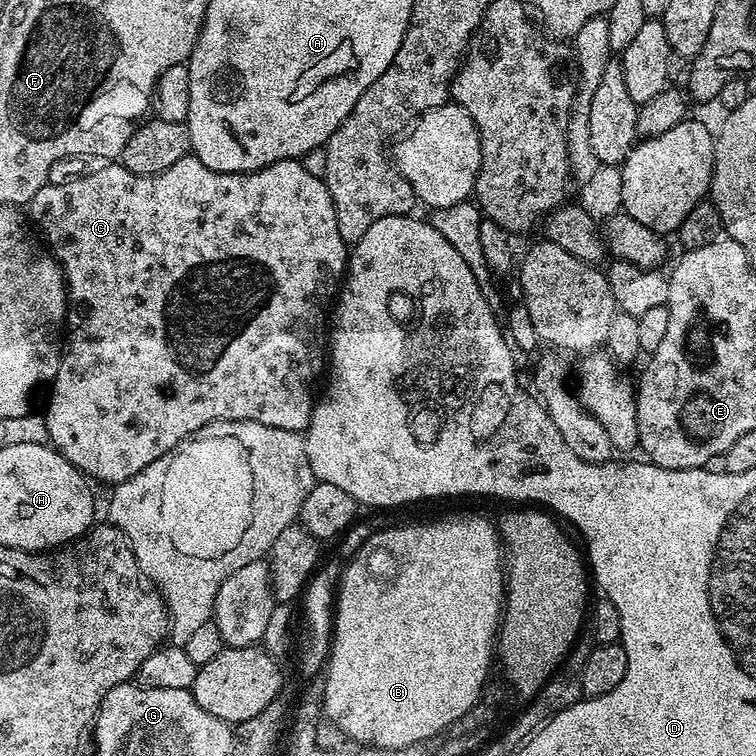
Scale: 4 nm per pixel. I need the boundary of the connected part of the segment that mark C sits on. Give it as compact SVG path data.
M189 154L178 162L174 162L174 166L170 166L170 170L162 170L162 174L154 174L153 176L134 174L130 170L126 170L124 165L119 162L104 162L101 164L104 164L101 168L96 168L93 172L86 173L85 176L76 176L73 180L64 180L61 184L55 184L55 182L44 184L42 190L38 190L38 194L34 194L30 205L33 220L31 220L31 223L33 225L36 223L40 227L41 234L48 239L49 245L47 244L47 247L54 250L56 259L60 261L60 269L64 271L64 282L68 286L66 347L63 349L60 358L58 374L50 382L52 393L48 396L48 409L43 409L42 412L44 430L51 447L55 448L57 452L61 452L78 471L83 472L85 476L93 481L101 480L104 484L115 486L126 482L130 478L134 478L134 474L146 470L146 466L150 466L150 462L162 458L162 454L174 450L174 446L178 446L183 440L189 439L198 430L205 428L206 425L213 424L219 420L262 422L262 426L303 433L307 429L312 417L312 406L314 403L312 383L319 376L321 379L322 373L326 368L326 325L330 320L330 309L337 299L338 289L341 287L346 275L350 259L349 245L345 244L342 234L338 234L338 218L334 214L334 202L330 198L330 190L324 184L323 179L310 174L310 170L306 170L300 160L274 162L262 170L254 170L253 172L219 172L218 170L210 170L210 166L206 166L199 158Z

